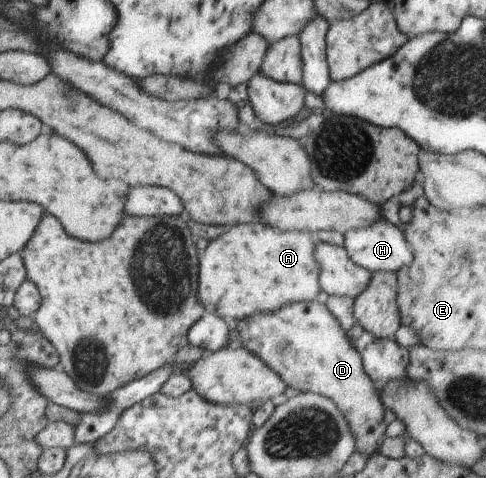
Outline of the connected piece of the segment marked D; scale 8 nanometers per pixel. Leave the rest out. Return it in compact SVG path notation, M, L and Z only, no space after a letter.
M315 300L297 301L290 305L283 305L275 311L253 313L249 317L243 317L237 320L233 327L239 334L241 347L255 354L275 370L291 389L320 394L335 403L340 413L344 415L345 421L352 426L357 435L357 453L363 453L367 457L373 454L377 449L377 441L382 441L383 431L386 431L383 403L380 401L380 395L377 395L373 389L372 379L364 373L363 359L360 358L360 354L348 342L347 334L341 330L339 323L324 305Z

